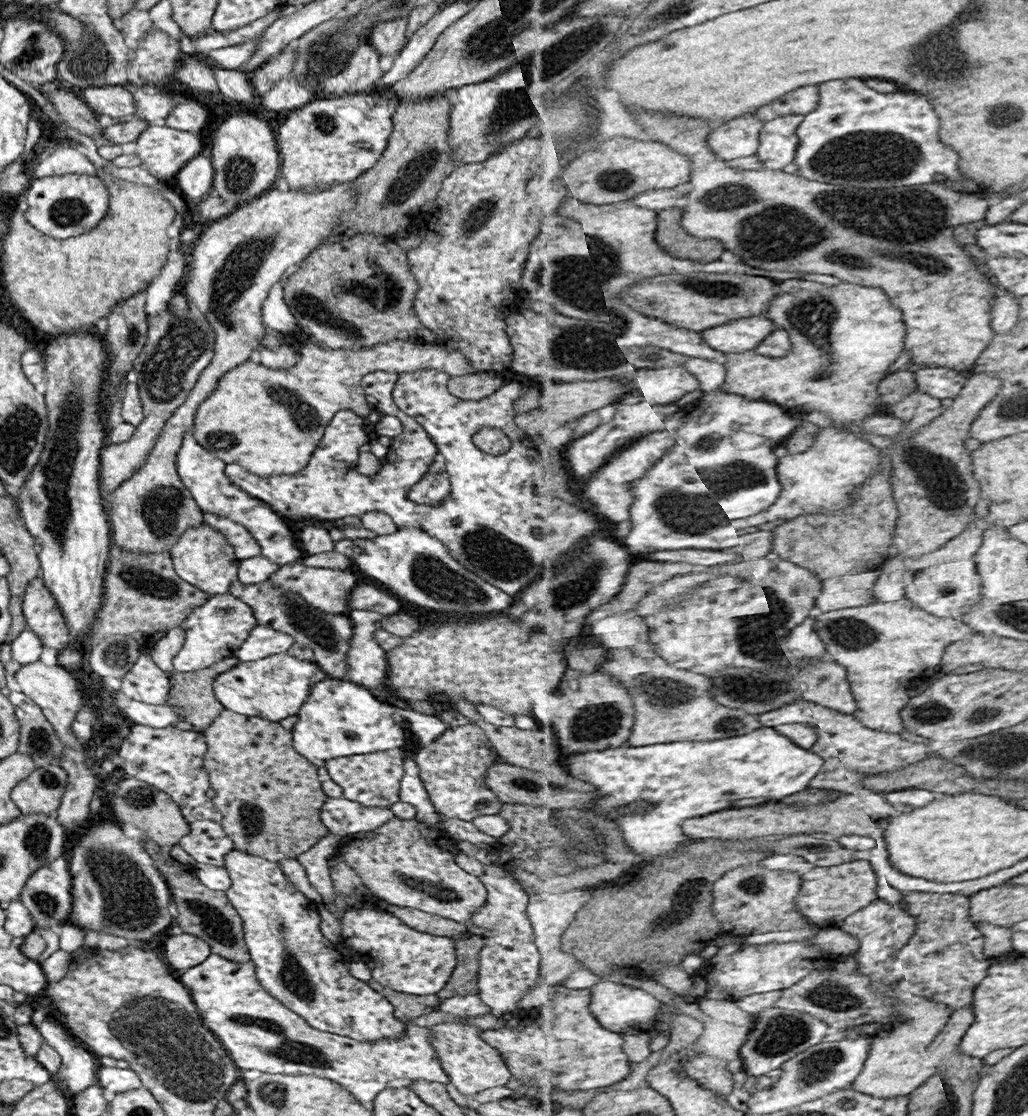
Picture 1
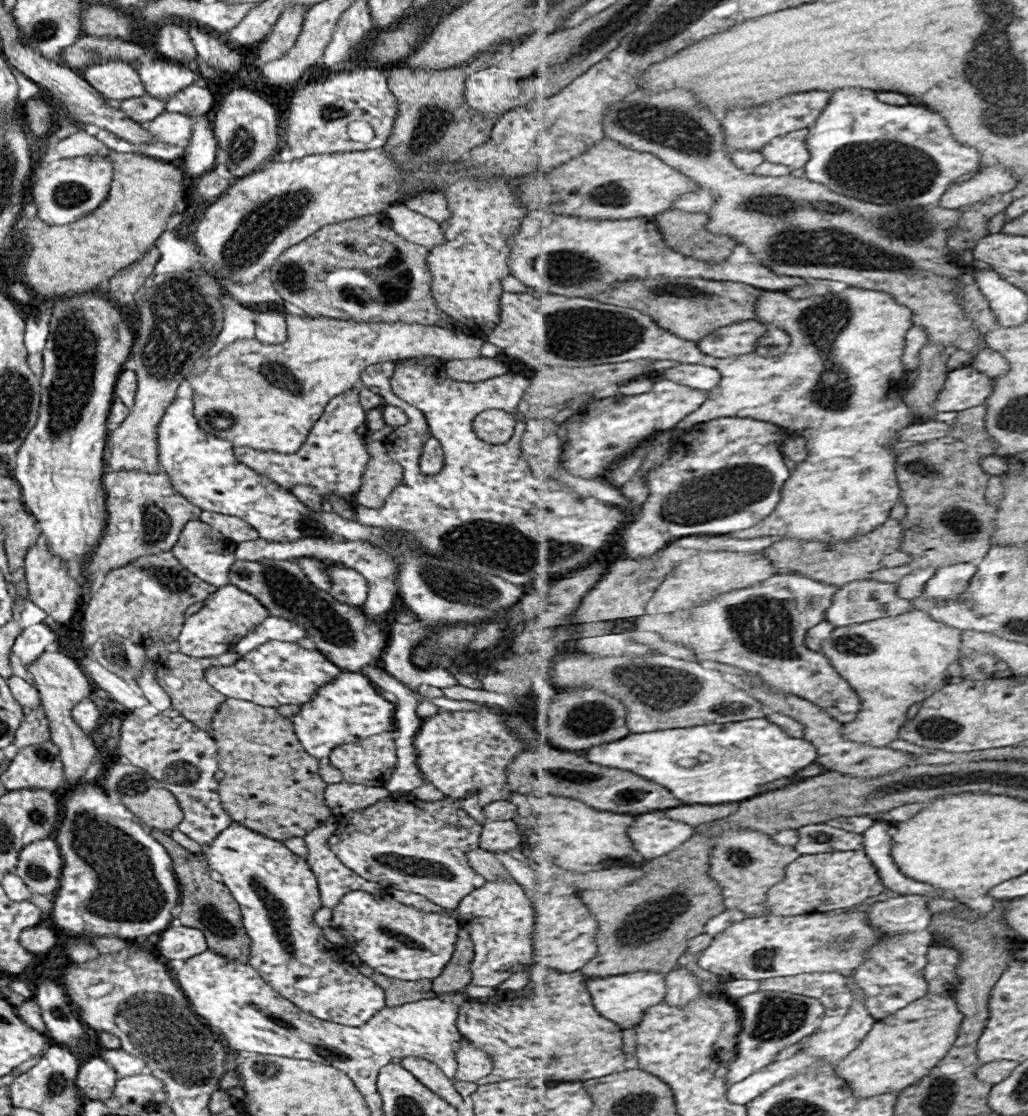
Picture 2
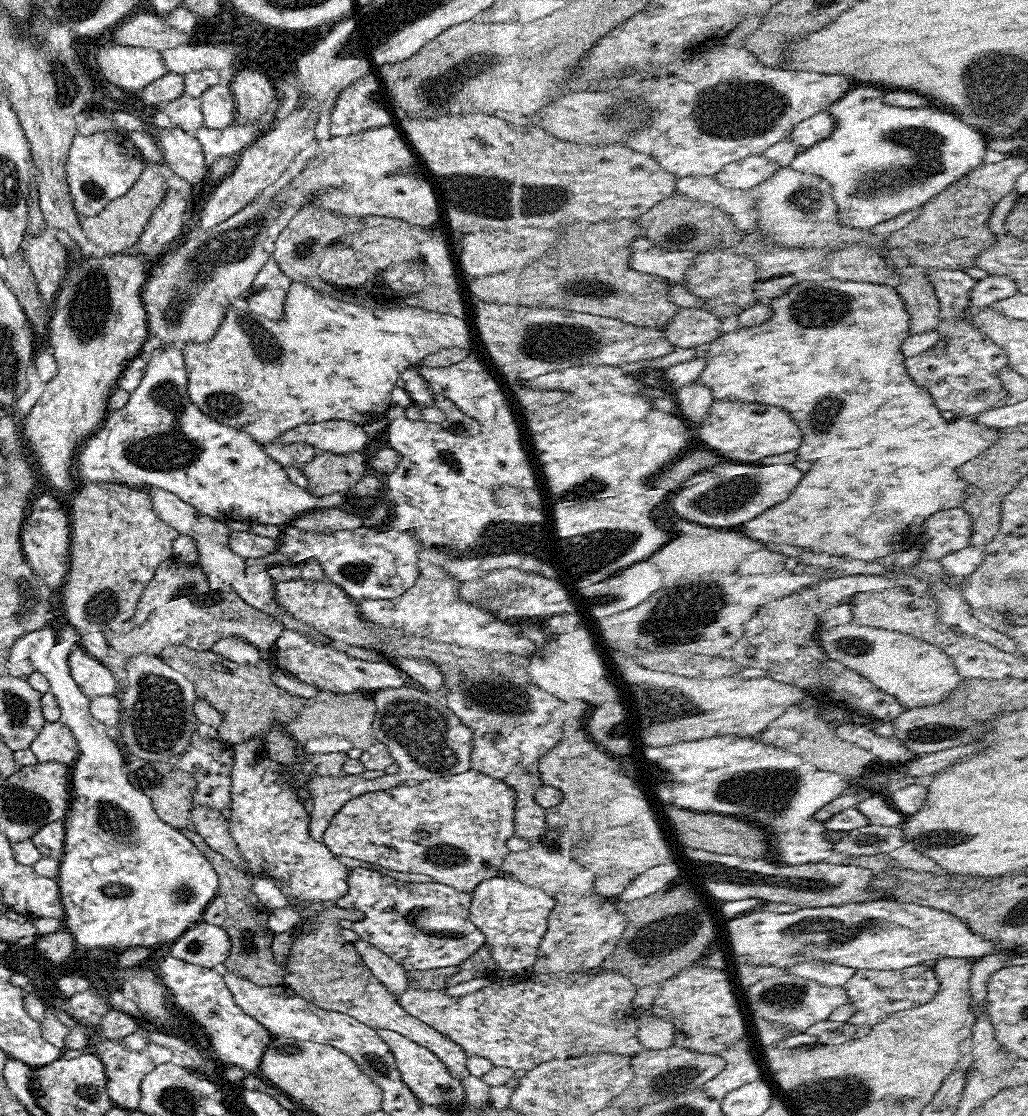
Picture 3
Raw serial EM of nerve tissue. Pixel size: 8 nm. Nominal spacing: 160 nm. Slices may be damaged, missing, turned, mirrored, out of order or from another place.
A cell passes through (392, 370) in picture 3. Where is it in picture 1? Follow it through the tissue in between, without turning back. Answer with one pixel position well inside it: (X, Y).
(268, 420)

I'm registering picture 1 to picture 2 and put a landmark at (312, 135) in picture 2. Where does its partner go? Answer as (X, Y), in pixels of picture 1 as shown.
(317, 147)

